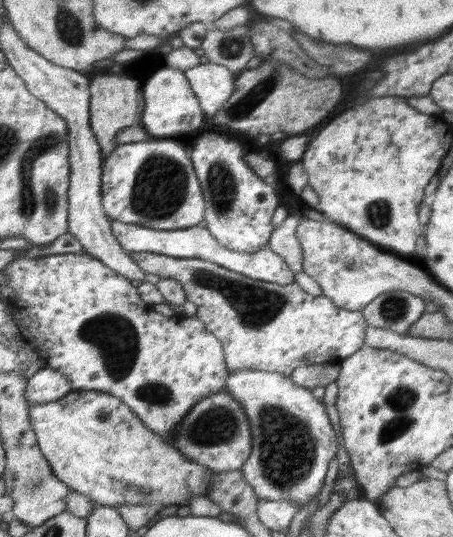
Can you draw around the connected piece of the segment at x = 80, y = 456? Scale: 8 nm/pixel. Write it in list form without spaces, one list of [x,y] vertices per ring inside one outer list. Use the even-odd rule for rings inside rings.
[[[71,390],[58,402],[29,405],[28,416],[38,446],[52,466],[52,473],[74,492],[86,494],[102,505],[159,504],[165,508],[174,504],[183,506],[190,495],[208,494],[214,471],[188,460],[176,447],[170,446],[159,434],[150,430],[120,398],[109,392]]]

